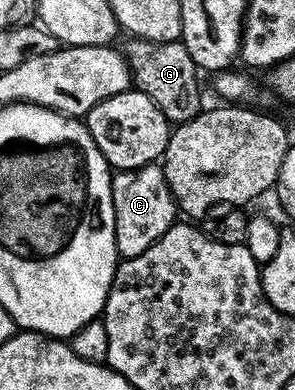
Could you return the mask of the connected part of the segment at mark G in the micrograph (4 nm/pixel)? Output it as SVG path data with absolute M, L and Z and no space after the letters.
M127 40L124 56L130 65L130 76L133 84L144 95L148 95L160 107L167 121L181 123L190 121L203 112L202 89L198 86L200 70L194 64L192 55L177 41L143 41Z

